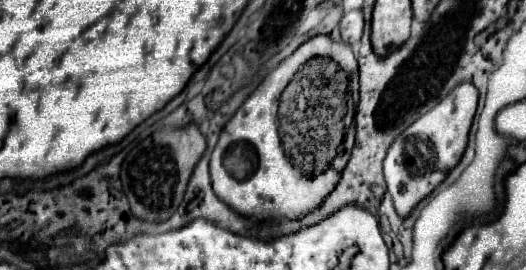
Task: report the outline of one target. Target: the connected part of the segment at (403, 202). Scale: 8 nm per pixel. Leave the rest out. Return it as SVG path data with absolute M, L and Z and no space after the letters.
M462 82L428 114L420 116L416 124L410 124L406 128L406 136L396 136L384 158L384 180L388 184L388 192L392 194L394 208L400 216L408 216L410 210L446 178L448 170L452 170L460 162L476 106L478 90L470 82Z

